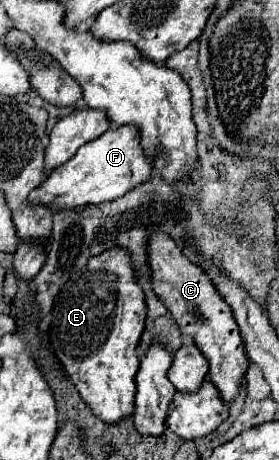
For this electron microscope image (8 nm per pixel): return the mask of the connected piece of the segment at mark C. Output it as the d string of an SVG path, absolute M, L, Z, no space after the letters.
M151 233L149 263L153 269L155 293L165 303L165 307L171 311L181 331L195 339L195 343L199 345L199 349L209 361L207 377L219 389L223 401L229 403L235 397L249 369L249 359L245 355L241 333L233 319L231 307L223 301L219 291L215 289L211 277L207 277L207 273L199 265L191 263L183 255L181 247L175 241L171 241L171 237L167 237L165 233Z

